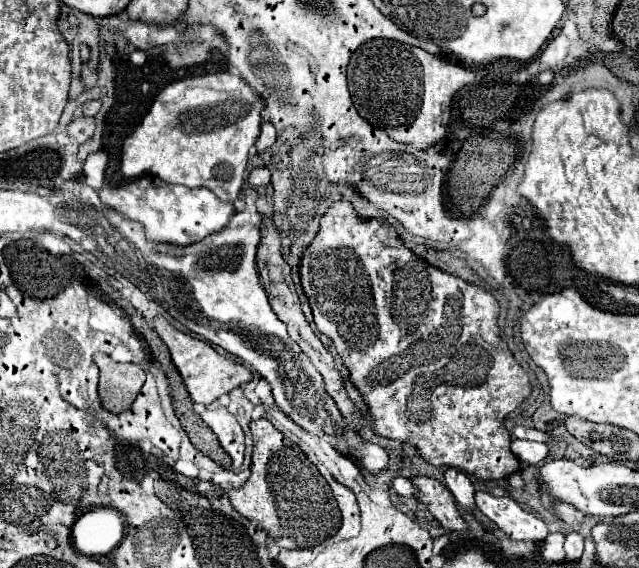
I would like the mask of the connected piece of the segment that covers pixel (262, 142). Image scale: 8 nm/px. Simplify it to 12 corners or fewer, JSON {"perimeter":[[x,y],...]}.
{"perimeter":[[271,122],[261,124],[255,148],[259,152],[273,146],[277,134]]}

